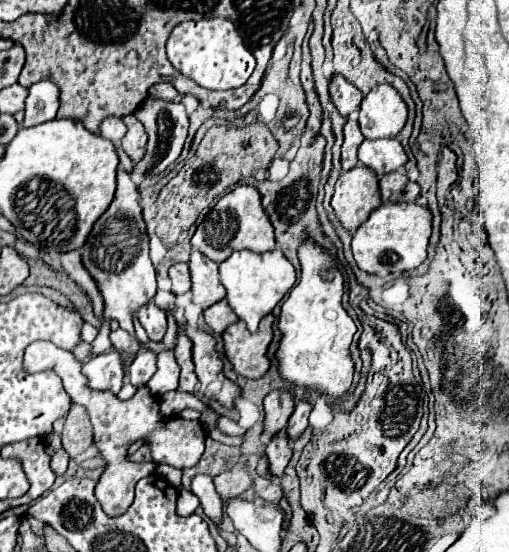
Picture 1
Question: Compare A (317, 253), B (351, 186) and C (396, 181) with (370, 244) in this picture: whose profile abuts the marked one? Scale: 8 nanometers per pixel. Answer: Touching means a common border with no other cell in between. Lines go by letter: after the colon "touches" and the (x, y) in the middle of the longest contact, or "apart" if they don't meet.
A: apart
B: touches (367, 217)
C: touches (397, 201)

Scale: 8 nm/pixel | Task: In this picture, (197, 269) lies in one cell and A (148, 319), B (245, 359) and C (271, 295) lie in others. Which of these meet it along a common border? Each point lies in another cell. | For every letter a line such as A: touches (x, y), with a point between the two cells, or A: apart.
A: apart
B: apart
C: touches (220, 281)

